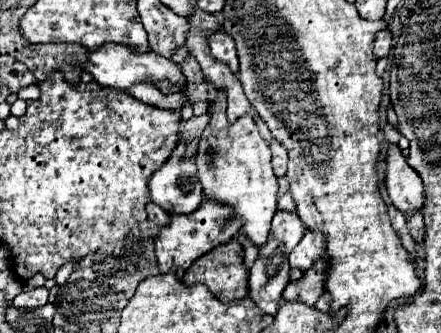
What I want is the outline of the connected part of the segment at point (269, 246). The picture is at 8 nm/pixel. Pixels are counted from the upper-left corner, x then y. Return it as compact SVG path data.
M277 212L275 214L273 226L271 226L271 232L269 232L269 240L259 248L259 258L255 262L257 272L249 274L249 298L265 314L275 316L277 310L279 310L277 302L281 300L281 294L283 294L283 290L285 290L285 286L289 282L289 262L287 262L287 256L299 244L299 240L303 238L303 232L305 232L305 226L303 226L303 222L299 220L297 214L293 214L293 212Z

